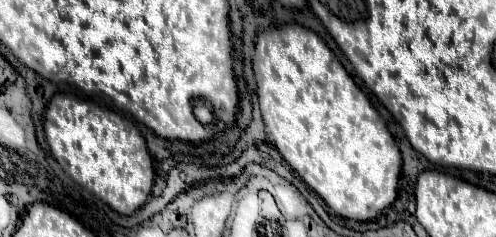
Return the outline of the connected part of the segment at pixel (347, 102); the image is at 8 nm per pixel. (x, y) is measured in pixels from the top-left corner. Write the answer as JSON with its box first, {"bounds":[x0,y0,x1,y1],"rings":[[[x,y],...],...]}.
{"bounds":[252,23,402,221],"rings":[[[296,23],[283,25],[282,29],[270,27],[262,31],[256,39],[252,65],[260,111],[274,147],[336,215],[354,221],[370,221],[396,201],[402,171],[400,149],[368,97],[314,31]]]}

